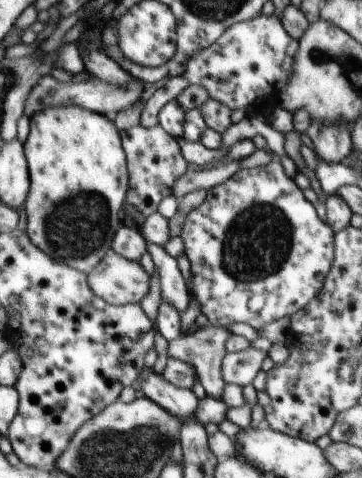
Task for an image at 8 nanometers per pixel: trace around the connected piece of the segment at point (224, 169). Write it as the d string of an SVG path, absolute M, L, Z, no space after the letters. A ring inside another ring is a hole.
M239 159L229 164L219 165L203 171L187 171L182 177L177 179L173 187L172 195L179 199L197 189L206 189L209 191L213 187L225 183L229 177L232 177L239 171L241 161L242 160Z

